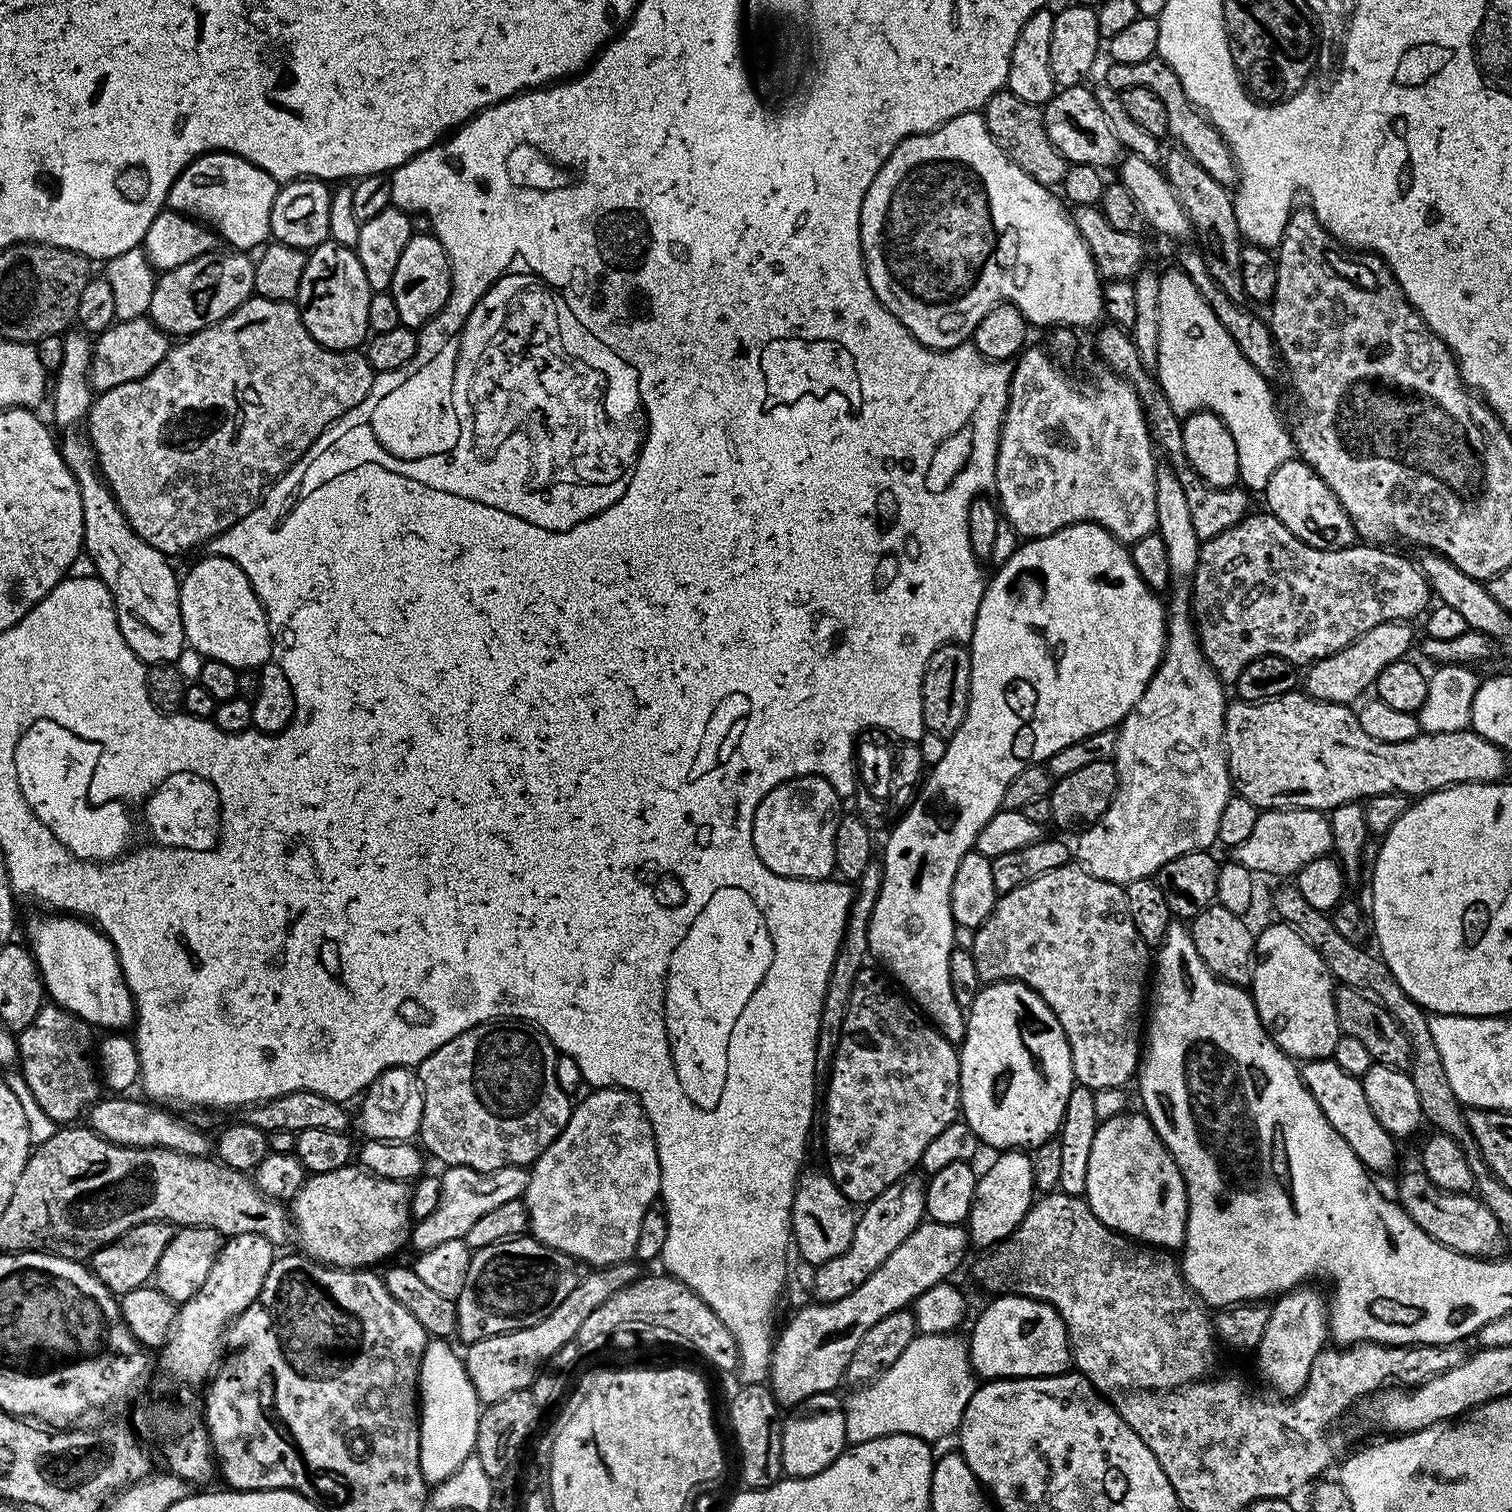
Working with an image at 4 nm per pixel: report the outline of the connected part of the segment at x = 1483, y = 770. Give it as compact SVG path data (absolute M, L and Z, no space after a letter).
M1300 690L1287 692L1273 700L1253 702L1237 699L1235 703L1229 703L1224 710L1224 753L1228 755L1228 772L1232 776L1235 791L1242 798L1254 802L1254 806L1261 810L1269 808L1309 808L1310 810L1327 813L1343 804L1364 802L1367 801L1369 796L1390 794L1391 792L1401 792L1403 796L1419 798L1443 788L1451 788L1454 784L1494 784L1503 781L1505 779L1504 771L1508 768L1507 762L1504 761L1506 759L1504 749L1471 730L1462 732L1421 731L1420 735L1410 738L1406 742L1378 742L1378 738L1370 738L1370 734L1366 734L1366 730L1362 730L1359 715L1349 705L1331 704L1325 700L1316 700Z

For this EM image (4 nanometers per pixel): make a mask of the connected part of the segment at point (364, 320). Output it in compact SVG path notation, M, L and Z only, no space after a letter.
M329 238L325 244L308 252L306 270L302 270L302 286L298 286L294 303L300 309L306 330L322 347L346 352L359 349L369 339L368 319L373 294L355 251Z

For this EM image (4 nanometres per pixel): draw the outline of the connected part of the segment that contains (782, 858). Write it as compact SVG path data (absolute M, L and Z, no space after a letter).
M795 776L785 784L779 784L758 806L754 814L752 841L758 858L774 874L795 880L827 880L836 872L834 858L834 834L842 815L842 798L821 776Z

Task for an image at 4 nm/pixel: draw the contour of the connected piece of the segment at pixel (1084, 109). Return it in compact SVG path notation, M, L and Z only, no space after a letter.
M1075 84L1069 88L1060 88L1045 104L1042 105L1044 125L1050 142L1058 150L1063 160L1069 165L1089 164L1090 166L1106 170L1121 159L1122 149L1102 106L1098 106L1096 93L1084 84Z

